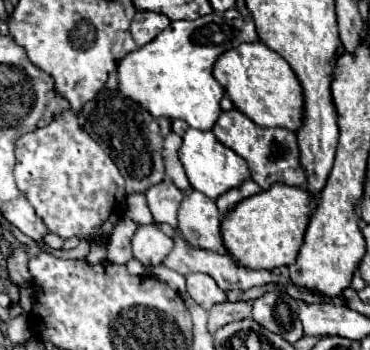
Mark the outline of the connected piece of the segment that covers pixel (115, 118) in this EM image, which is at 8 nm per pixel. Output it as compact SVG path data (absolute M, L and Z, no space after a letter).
M101 91L83 107L89 135L111 155L121 175L127 181L127 195L145 191L165 179L165 165L161 157L163 137L155 117L139 107L139 103L123 97L119 91Z

